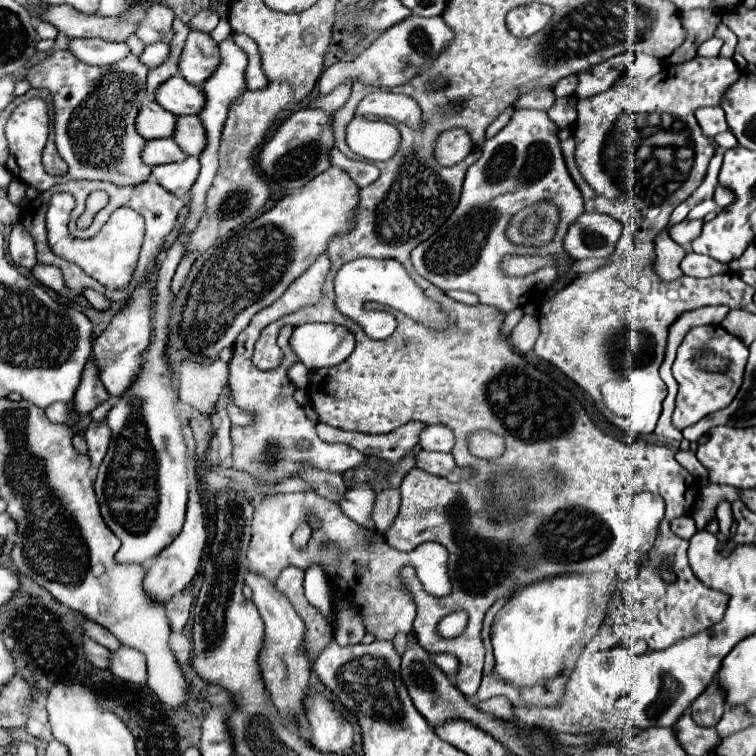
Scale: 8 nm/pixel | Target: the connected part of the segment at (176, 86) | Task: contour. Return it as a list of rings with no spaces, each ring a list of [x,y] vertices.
[[[173,76],[163,82],[155,98],[165,110],[173,112],[175,116],[197,114],[201,112],[201,106],[205,106],[205,96],[201,96],[201,88],[189,84],[181,76]]]

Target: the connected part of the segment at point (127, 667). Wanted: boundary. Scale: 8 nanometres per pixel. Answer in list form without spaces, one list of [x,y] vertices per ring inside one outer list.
[[[121,646],[117,652],[113,652],[111,658],[111,672],[119,676],[121,680],[127,680],[137,686],[147,684],[147,668],[145,668],[145,656],[133,648]]]

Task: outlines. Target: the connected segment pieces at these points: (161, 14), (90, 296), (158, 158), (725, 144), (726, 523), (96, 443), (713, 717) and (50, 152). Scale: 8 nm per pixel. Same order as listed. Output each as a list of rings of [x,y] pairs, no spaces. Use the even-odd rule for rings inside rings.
[[[153,2],[151,8],[145,12],[145,16],[139,20],[139,28],[135,36],[145,44],[155,42],[171,42],[173,40],[173,12],[163,6],[161,2]]]
[[[85,290],[85,298],[89,300],[89,304],[91,304],[95,310],[101,310],[101,312],[109,310],[109,306],[111,306],[111,300],[105,298],[103,294],[95,292],[95,290]]]
[[[159,138],[159,140],[149,140],[143,148],[143,162],[149,166],[159,166],[159,164],[169,164],[177,160],[185,160],[185,152],[177,146],[173,138]]]
[[[723,132],[723,134],[717,134],[715,136],[715,142],[723,148],[723,150],[729,150],[729,148],[735,148],[737,146],[737,138],[733,136],[733,132]]]
[[[721,502],[717,506],[717,522],[719,522],[719,528],[723,534],[729,534],[729,528],[731,528],[731,522],[733,522],[733,516],[731,516],[731,504],[729,502]]]
[[[91,422],[87,426],[87,432],[85,432],[85,440],[87,440],[87,446],[89,446],[87,456],[91,458],[93,466],[99,466],[101,460],[105,458],[109,438],[111,438],[111,432],[109,432],[107,422]]]
[[[715,680],[713,684],[709,684],[709,688],[705,688],[705,692],[693,702],[691,706],[691,716],[699,726],[707,726],[713,728],[721,716],[725,712],[725,692],[719,686],[719,682]]]
[[[53,130],[49,134],[49,140],[47,140],[47,146],[43,150],[43,166],[49,174],[55,174],[55,176],[63,176],[67,172],[67,164],[63,162],[63,158],[59,156],[57,148],[55,148],[55,142],[53,142]]]

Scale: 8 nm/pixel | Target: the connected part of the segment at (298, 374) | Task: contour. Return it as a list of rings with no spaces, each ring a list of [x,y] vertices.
[[[297,362],[297,364],[291,366],[291,370],[289,370],[289,378],[297,384],[297,388],[307,390],[307,386],[309,386],[309,370],[307,370],[301,362]]]

